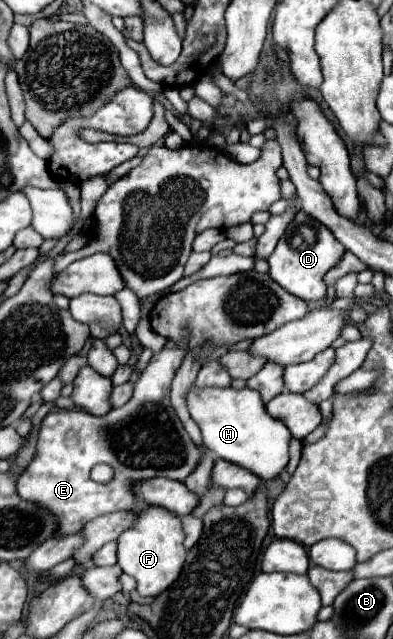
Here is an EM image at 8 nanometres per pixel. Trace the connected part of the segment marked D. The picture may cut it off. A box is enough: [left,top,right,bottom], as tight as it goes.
[268,212,342,302]

